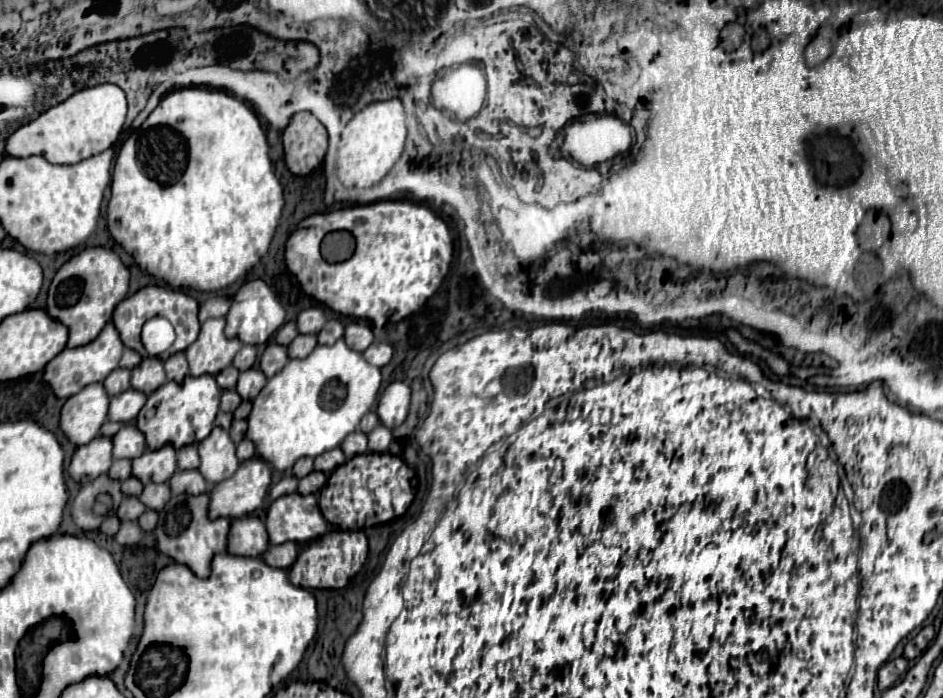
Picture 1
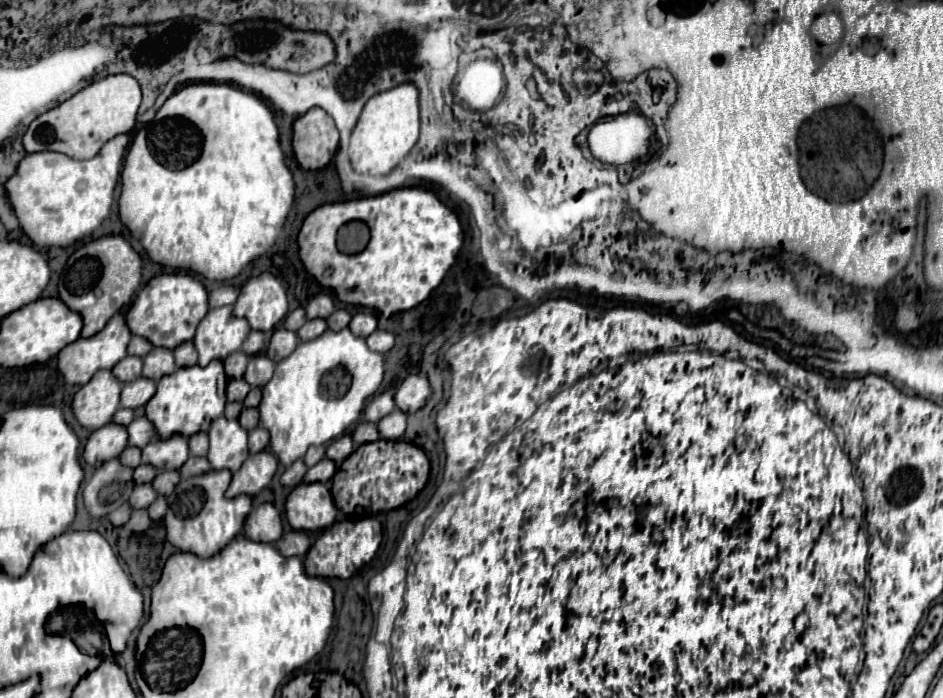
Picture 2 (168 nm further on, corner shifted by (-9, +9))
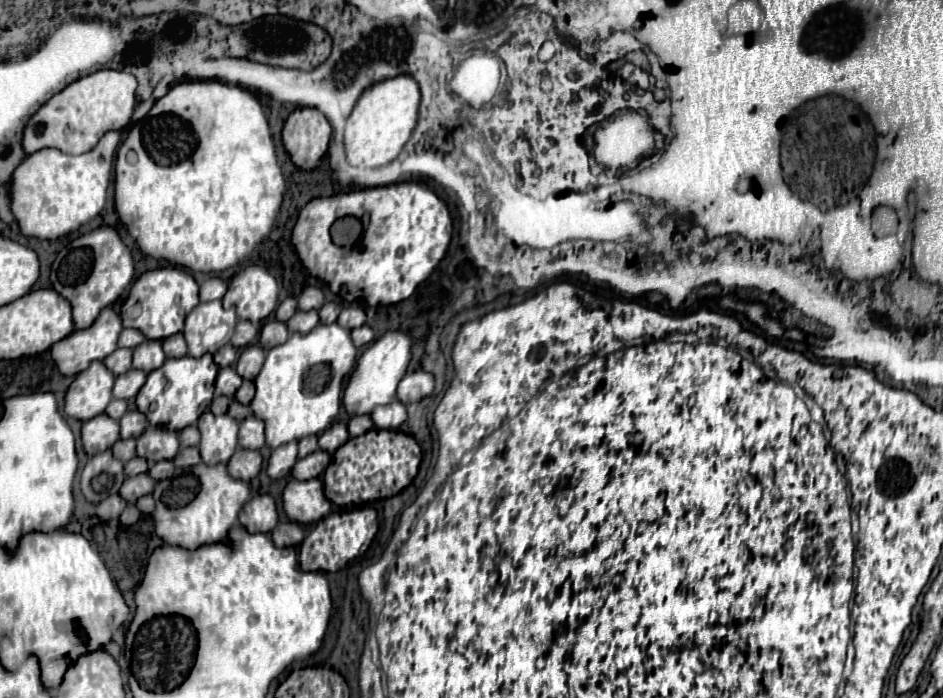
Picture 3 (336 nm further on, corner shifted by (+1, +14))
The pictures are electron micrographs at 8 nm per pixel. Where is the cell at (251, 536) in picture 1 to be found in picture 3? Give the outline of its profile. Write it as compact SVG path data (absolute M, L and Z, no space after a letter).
M268 494L248 500L244 504L244 508L240 510L240 524L250 534L256 534L256 532L268 534L276 526L276 522L278 522L276 504L274 504L272 496L268 496Z

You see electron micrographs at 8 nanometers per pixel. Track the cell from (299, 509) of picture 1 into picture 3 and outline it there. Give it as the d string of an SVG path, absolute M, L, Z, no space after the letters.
M290 480L282 494L284 512L292 522L312 524L330 514L330 502L322 492L322 480Z

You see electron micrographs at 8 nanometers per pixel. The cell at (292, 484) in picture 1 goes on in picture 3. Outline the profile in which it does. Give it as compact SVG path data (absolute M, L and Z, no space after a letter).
M284 444L282 448L272 450L272 456L268 460L268 476L272 480L288 476L290 470L292 470L292 466L298 460L296 452L298 452L298 444Z

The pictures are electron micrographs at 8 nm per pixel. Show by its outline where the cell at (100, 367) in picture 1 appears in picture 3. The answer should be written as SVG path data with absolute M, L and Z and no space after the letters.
M104 308L100 312L100 316L96 318L96 322L86 328L86 330L76 330L72 332L70 336L66 336L64 340L56 342L52 348L50 348L50 354L52 354L52 360L56 362L58 370L64 374L64 376L76 376L80 374L82 370L86 370L90 366L90 362L94 360L104 360L108 354L112 354L116 350L116 342L118 342L118 336L122 332L122 322L120 322L120 316L112 310L112 308Z

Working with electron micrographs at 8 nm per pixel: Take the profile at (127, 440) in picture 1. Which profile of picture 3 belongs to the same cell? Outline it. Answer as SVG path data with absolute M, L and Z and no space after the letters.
M134 410L134 412L126 412L120 420L120 438L138 438L148 426L146 416L142 416L142 412Z

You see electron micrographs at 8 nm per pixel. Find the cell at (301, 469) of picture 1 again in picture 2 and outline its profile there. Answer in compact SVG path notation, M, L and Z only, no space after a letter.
M324 445L308 449L308 453L304 455L304 463L306 463L306 467L312 467L312 465L316 465L320 459L324 459L324 455L326 455L326 447L324 447Z

